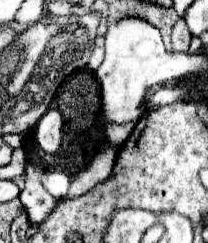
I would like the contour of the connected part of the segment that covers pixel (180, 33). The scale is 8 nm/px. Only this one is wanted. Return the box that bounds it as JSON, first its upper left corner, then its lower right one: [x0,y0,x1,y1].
[172,19,190,51]

